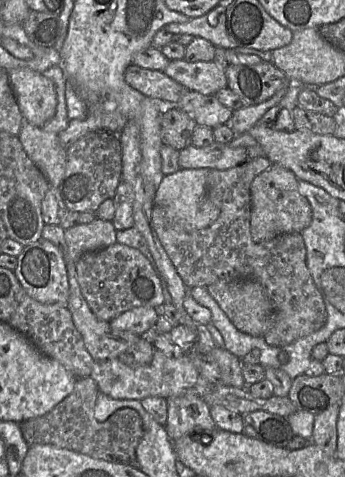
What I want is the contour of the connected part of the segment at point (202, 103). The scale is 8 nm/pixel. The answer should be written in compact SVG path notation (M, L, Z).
M188 91L175 103L175 108L186 112L197 125L214 128L225 124L231 118L233 110L222 105L214 95Z

